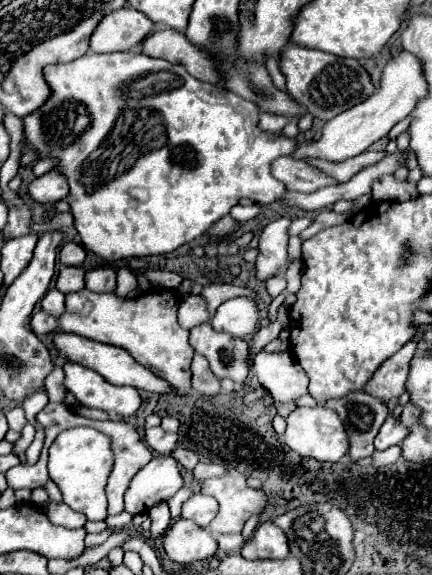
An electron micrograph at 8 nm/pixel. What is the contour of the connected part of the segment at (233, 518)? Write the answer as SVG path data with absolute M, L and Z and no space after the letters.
M228 468L224 476L204 480L200 492L214 496L220 504L216 518L210 522L210 530L216 534L242 532L244 522L252 514L262 512L268 504L266 494L262 490L250 488L246 478L232 468Z

